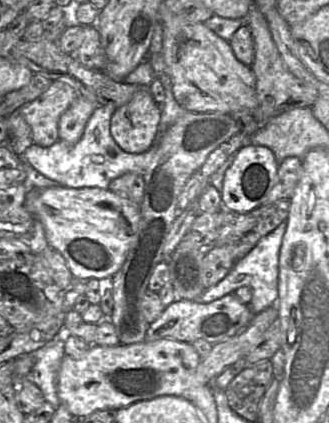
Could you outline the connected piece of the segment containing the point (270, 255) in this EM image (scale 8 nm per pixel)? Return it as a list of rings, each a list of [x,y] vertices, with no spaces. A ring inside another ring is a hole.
[[[285,220],[268,235],[261,238],[247,255],[235,262],[230,272],[219,283],[204,291],[200,298],[201,303],[210,303],[225,295],[234,293],[235,290],[242,286],[247,286],[252,290],[252,299],[247,304],[252,314],[256,315],[273,304],[276,304],[278,299],[279,251],[286,227],[287,221]]]

